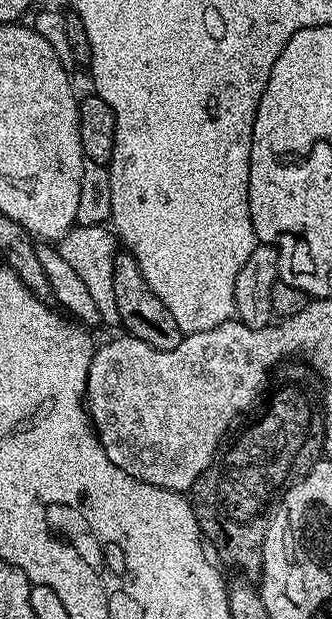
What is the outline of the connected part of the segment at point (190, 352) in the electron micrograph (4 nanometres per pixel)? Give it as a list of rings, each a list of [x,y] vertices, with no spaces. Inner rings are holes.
[[[229,321],[222,325],[214,325],[214,329],[206,329],[202,333],[184,335],[179,345],[169,351],[154,349],[150,345],[146,345],[146,341],[138,341],[127,333],[121,334],[121,339],[112,339],[109,343],[102,344],[101,347],[99,344],[92,352],[90,373],[88,374],[84,393],[89,420],[96,432],[96,436],[100,439],[100,447],[106,453],[106,457],[110,457],[110,461],[114,465],[118,465],[118,469],[130,473],[130,477],[134,477],[138,481],[149,483],[162,489],[170,489],[171,491],[191,492],[193,485],[198,481],[198,477],[212,464],[212,458],[220,450],[226,436],[233,430],[232,422],[265,390],[266,385],[261,383],[260,379],[263,379],[266,383],[269,382],[270,377],[260,375],[263,335],[264,330],[261,327],[247,327],[239,321]]]

